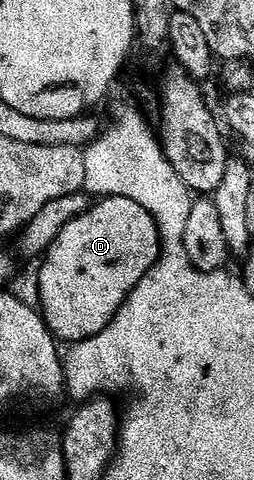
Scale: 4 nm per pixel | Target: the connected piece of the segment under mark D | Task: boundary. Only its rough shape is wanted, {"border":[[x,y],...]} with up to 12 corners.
{"border":[[101,198],[43,255],[39,309],[92,338],[160,258],[156,222]]}

